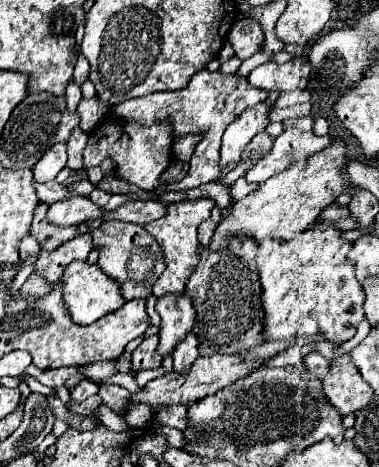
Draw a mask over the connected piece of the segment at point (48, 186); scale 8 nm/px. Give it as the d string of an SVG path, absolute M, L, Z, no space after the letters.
M56 180L46 182L46 184L36 184L36 182L34 182L34 190L36 190L38 200L40 200L40 202L48 202L48 204L58 202L58 200L62 200L62 198L68 194L68 188L60 186Z

